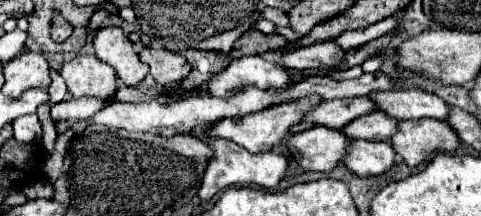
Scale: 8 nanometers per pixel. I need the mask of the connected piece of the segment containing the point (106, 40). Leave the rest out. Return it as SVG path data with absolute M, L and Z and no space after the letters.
M106 26L94 34L96 58L110 64L116 76L126 86L136 86L148 74L148 66L140 62L138 54L132 50L132 42L124 36L120 26Z

